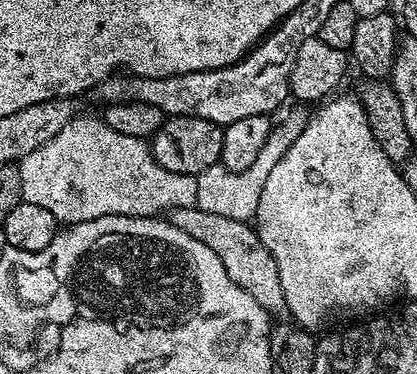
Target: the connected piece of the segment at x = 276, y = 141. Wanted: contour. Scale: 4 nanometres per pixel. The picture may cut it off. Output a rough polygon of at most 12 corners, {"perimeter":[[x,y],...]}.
{"perimeter":[[303,106],[271,126],[247,170],[217,163],[196,177],[195,206],[246,221],[273,166],[303,132]]}

